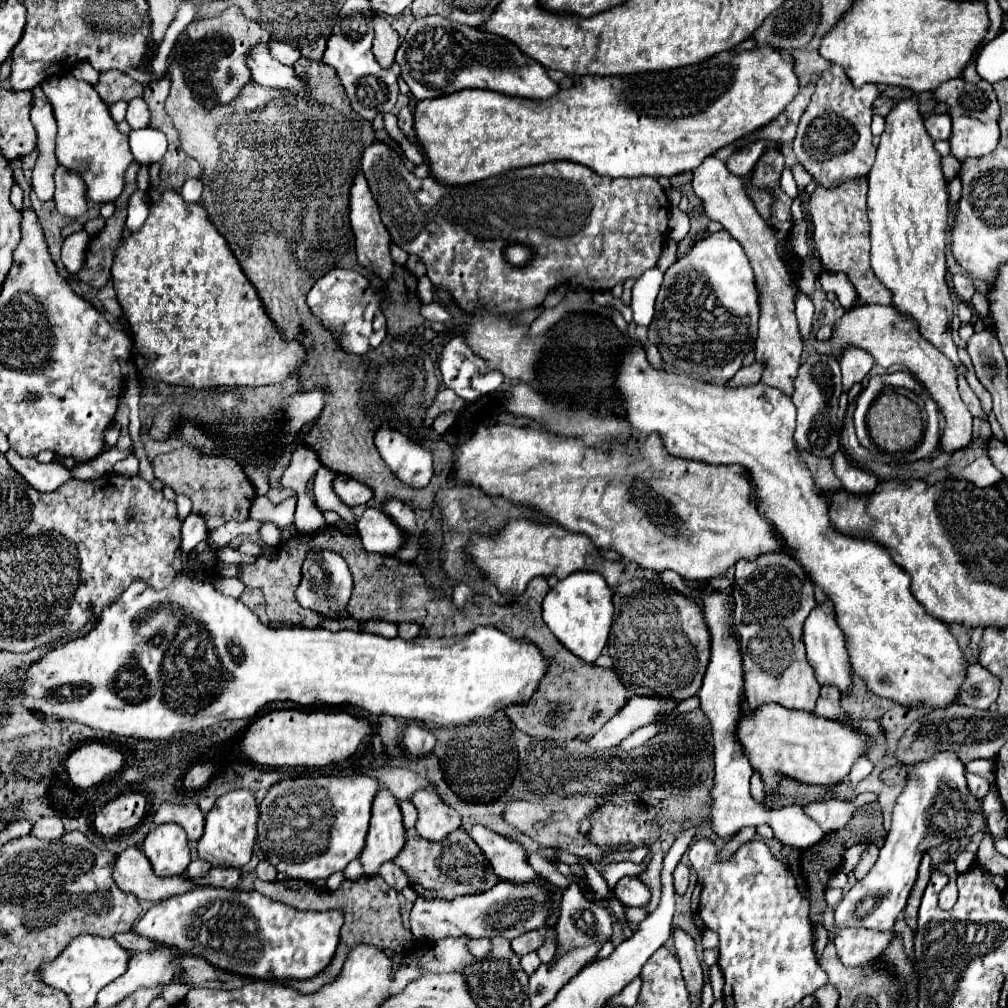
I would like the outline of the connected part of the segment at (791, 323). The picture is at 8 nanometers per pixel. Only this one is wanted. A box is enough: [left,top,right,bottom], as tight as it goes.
[692,155,802,397]

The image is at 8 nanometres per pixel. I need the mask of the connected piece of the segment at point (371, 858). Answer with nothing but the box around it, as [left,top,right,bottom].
[360,787,406,875]

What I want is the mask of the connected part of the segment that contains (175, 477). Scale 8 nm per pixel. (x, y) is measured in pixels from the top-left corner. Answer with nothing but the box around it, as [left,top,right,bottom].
[154,443,256,531]

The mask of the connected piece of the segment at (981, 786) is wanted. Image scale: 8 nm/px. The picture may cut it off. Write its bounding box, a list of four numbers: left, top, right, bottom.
[966,773,990,797]

